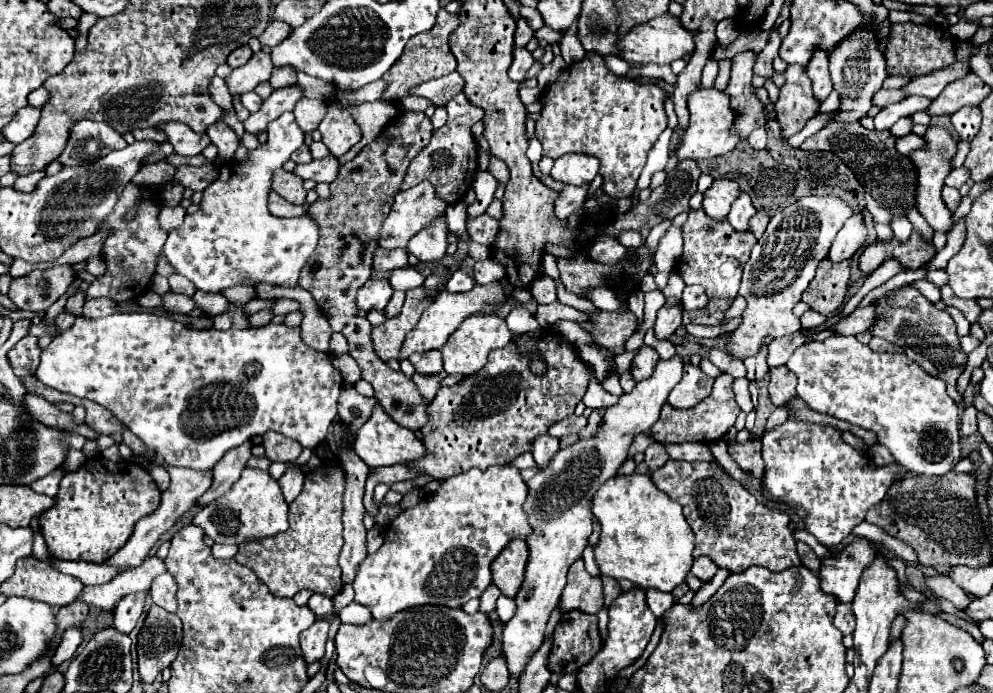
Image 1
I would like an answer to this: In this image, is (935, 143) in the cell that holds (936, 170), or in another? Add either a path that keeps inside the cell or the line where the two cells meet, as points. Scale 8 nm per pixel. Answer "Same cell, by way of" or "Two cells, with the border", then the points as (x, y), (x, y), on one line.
Same cell, by way of (935, 157)

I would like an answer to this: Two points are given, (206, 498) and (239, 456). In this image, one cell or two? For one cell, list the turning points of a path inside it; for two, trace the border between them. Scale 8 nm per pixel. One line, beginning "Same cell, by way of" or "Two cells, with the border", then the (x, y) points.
Same cell, by way of (229, 480)

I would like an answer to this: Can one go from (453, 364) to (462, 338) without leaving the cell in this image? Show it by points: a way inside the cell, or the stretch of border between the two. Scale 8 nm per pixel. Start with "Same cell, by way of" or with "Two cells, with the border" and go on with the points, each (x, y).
Same cell, by way of (458, 352)

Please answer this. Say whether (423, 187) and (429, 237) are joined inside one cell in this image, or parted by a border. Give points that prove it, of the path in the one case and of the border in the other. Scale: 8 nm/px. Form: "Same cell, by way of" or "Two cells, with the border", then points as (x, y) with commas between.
Two cells, with the border (407, 249), (408, 242), (416, 234), (418, 234), (420, 230), (423, 230), (424, 228), (431, 226), (433, 223), (435, 223), (437, 219), (445, 217)

